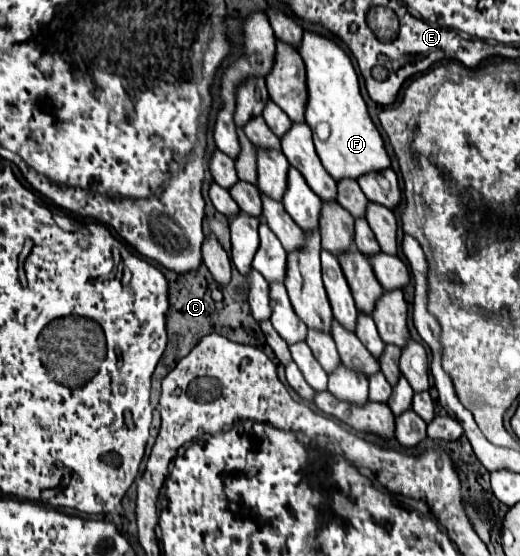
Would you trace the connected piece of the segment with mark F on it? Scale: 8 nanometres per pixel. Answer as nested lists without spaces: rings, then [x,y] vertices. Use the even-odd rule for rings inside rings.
[[[305,31],[297,47],[305,71],[307,71],[307,105],[305,121],[313,131],[317,155],[329,175],[339,181],[343,177],[357,179],[367,171],[381,171],[391,165],[383,147],[381,133],[367,113],[367,105],[359,91],[357,73],[349,55],[329,37],[313,31]]]

